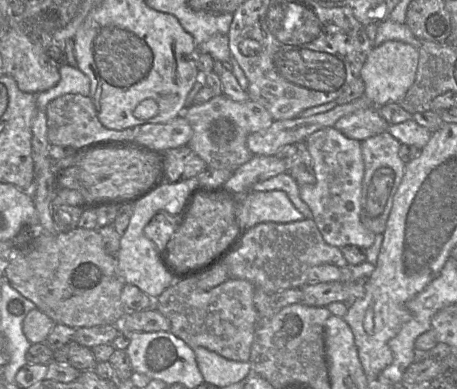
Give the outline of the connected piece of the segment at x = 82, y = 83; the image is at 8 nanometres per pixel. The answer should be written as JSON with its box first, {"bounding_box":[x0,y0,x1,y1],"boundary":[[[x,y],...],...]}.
{"bounding_box":[36,63,90,110],"boundary":[[[68,63],[58,67],[59,82],[52,88],[36,94],[38,109],[45,110],[48,103],[65,94],[81,94],[90,97],[90,80],[78,67]]]}

